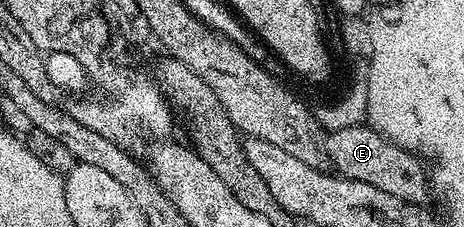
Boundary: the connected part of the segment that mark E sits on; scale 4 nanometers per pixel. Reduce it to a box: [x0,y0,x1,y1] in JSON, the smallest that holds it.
[322,124,430,205]

